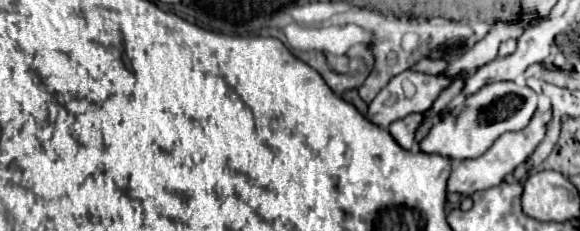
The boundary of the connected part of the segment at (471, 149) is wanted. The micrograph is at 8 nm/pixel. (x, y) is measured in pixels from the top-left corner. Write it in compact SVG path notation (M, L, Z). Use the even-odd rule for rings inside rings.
M498 82L498 84L488 84L486 88L482 88L480 92L476 92L474 96L464 96L456 102L454 110L444 114L444 118L440 122L436 122L432 126L432 130L428 132L428 136L422 140L420 148L422 152L428 152L428 154L442 154L442 156L448 156L452 160L464 160L464 158L474 158L474 156L480 156L482 152L486 152L486 148L490 148L494 144L494 140L506 132L514 132L514 130L522 130L534 110L536 110L536 92L532 88L528 88L526 84L514 84L514 82ZM510 94L516 94L518 96L518 116L512 118L512 120L488 120L490 118L490 112L488 108L510 96Z

